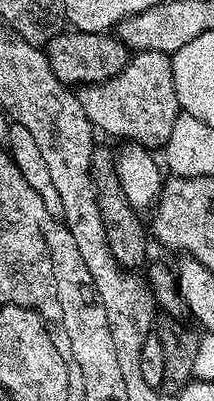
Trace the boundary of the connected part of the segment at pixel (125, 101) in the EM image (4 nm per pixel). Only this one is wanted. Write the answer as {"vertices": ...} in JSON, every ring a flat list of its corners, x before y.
{"vertices":[[139,50,112,80,95,86,83,86,77,91,80,104,95,131,111,134,118,140,138,142,144,147,165,147,168,136,180,113,176,96,176,80,172,76,171,55,164,52]]}

